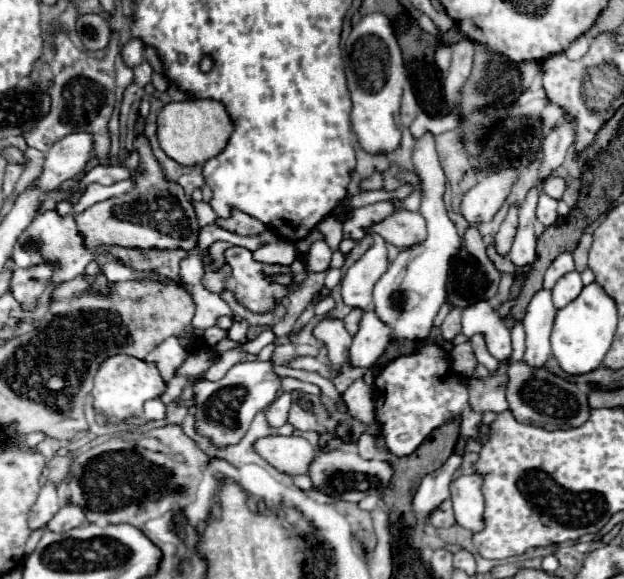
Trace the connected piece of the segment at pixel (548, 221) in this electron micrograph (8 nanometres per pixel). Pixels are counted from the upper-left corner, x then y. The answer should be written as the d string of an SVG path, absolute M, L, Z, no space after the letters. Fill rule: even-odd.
M541 194L539 204L537 204L537 220L543 226L551 226L557 222L557 200L555 198Z

